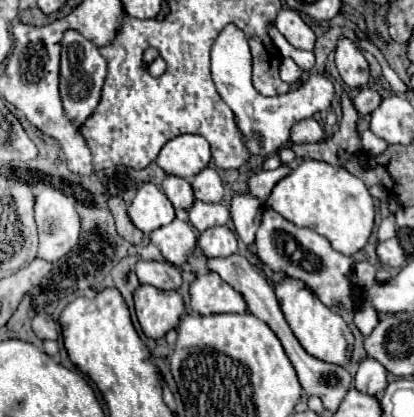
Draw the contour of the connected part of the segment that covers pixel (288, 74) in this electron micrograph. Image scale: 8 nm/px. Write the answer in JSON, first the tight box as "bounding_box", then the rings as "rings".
{"bounding_box":[279,58,303,84],"rings":[[[282,58],[279,75],[281,80],[285,80],[287,84],[295,84],[300,80],[303,71],[295,64],[291,58]]]}

